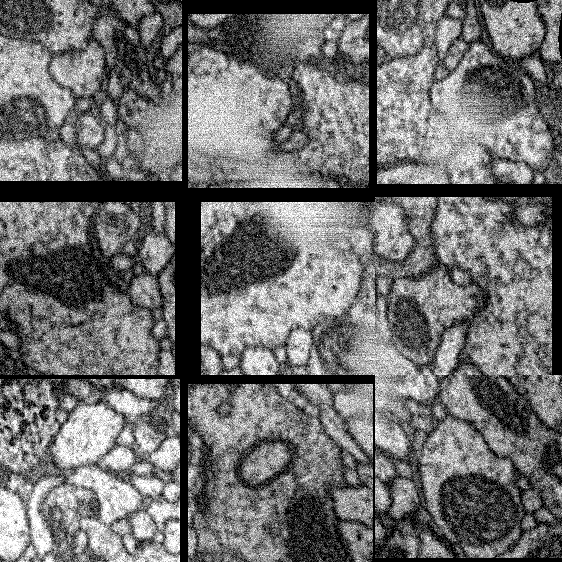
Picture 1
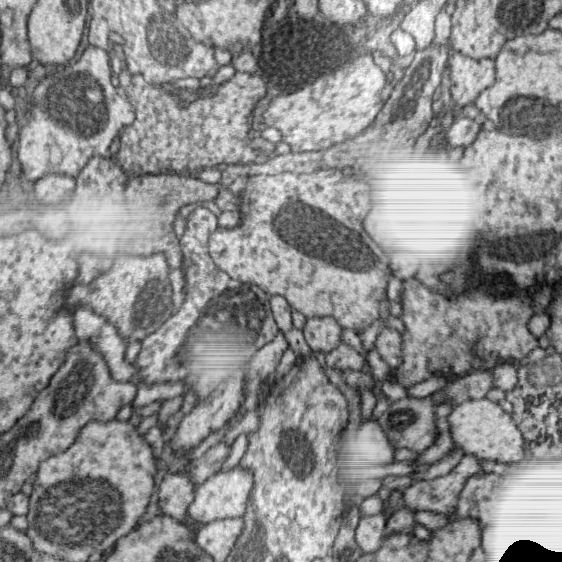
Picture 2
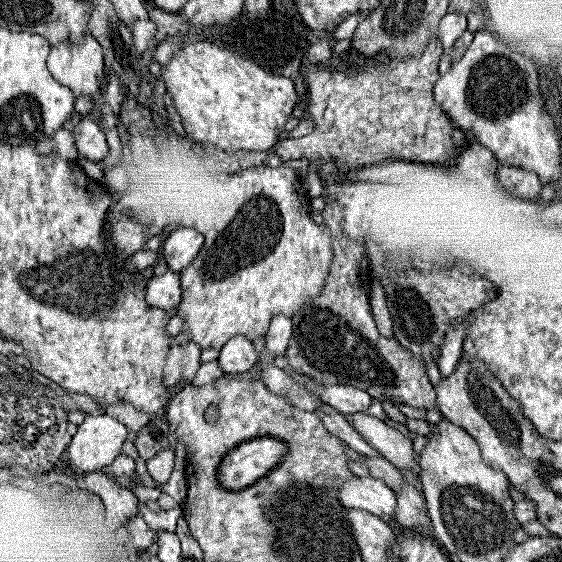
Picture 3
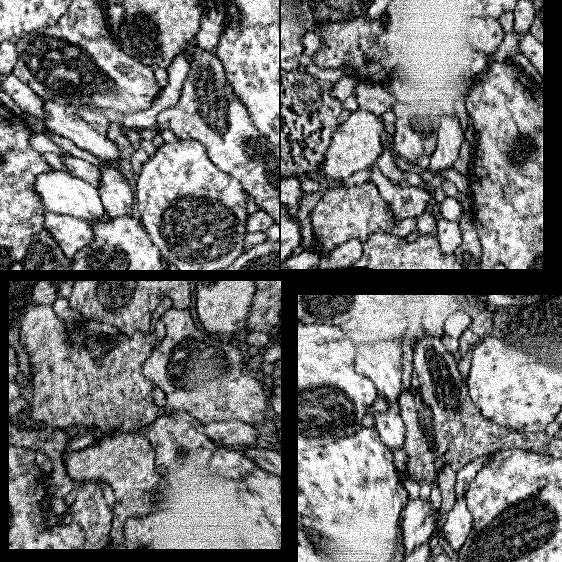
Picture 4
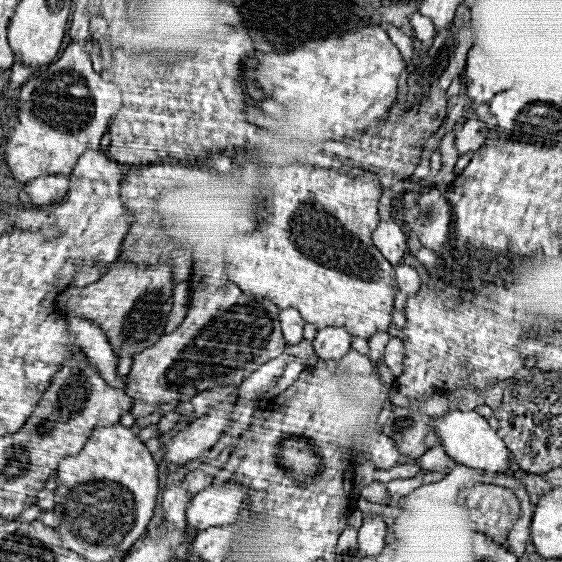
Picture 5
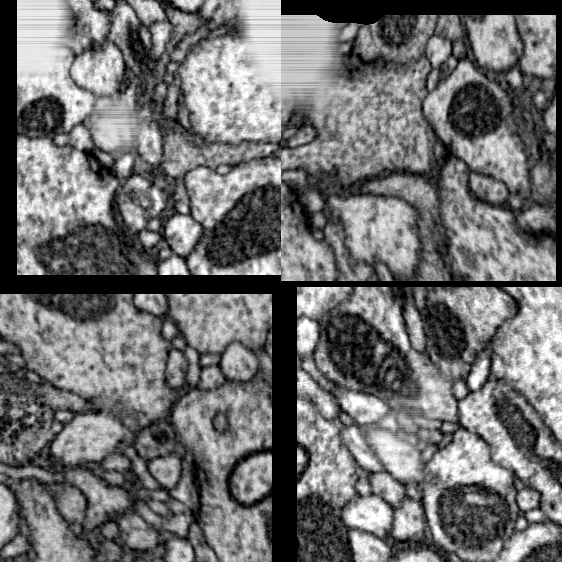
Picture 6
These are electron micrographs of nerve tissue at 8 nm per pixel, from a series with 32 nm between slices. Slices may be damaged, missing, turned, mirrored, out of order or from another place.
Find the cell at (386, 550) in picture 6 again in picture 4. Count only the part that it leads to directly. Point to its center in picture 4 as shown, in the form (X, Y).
(71, 233)

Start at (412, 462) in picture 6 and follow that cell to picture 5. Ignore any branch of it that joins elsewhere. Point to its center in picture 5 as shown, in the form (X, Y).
(199, 435)

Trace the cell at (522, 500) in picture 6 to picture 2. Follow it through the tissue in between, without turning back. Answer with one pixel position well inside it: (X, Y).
(17, 505)

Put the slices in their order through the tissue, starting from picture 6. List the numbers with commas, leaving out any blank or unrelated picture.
6, 3, 1, 5, 2, 4

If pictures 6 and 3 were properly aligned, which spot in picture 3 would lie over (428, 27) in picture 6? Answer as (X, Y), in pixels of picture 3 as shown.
(439, 8)

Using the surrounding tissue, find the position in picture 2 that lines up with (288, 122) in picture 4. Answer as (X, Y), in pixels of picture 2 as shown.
(561, 405)

